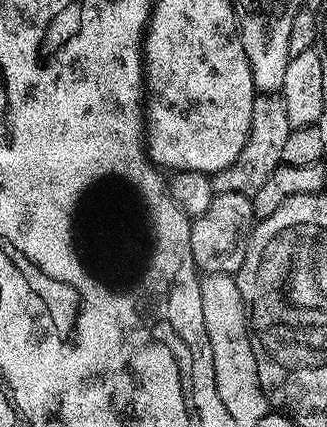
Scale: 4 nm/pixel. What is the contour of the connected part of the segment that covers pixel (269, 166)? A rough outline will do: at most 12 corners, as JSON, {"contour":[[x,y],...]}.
{"contour":[[258,93],[244,151],[213,174],[218,193],[253,195],[283,164],[278,93]]}

